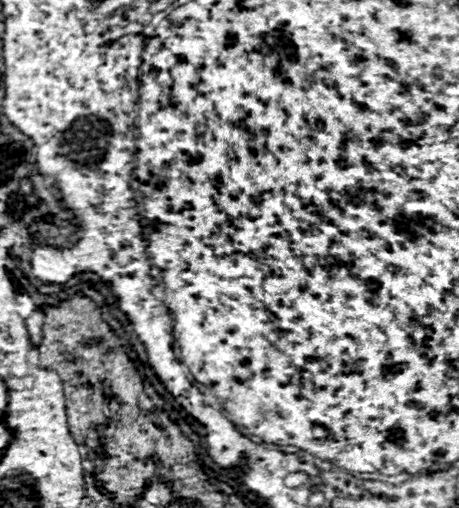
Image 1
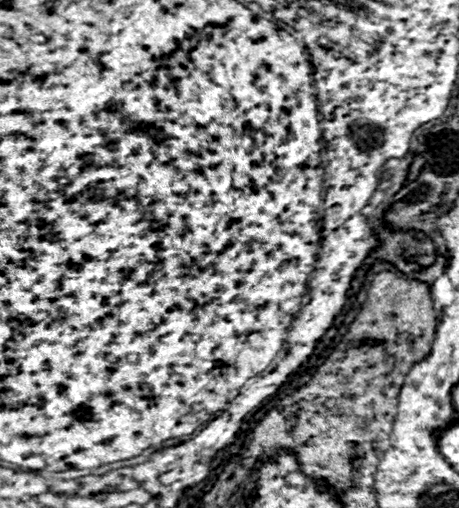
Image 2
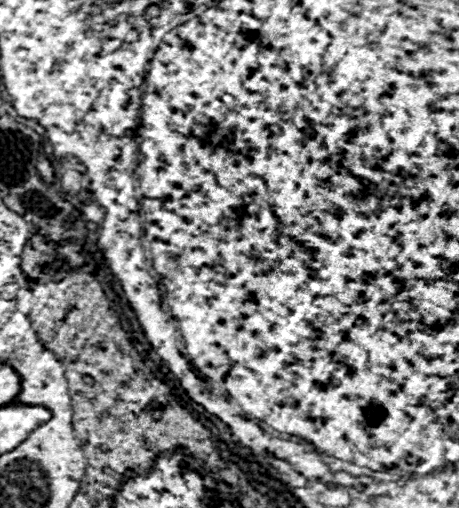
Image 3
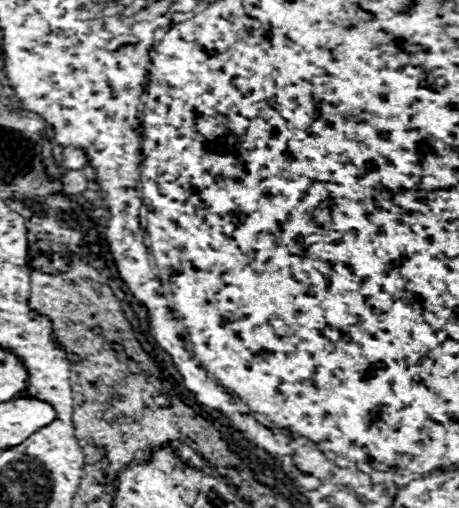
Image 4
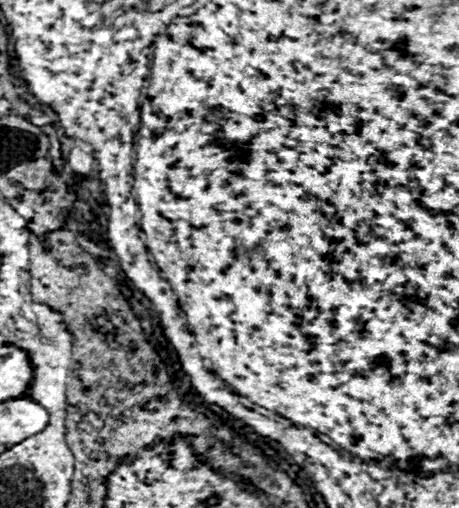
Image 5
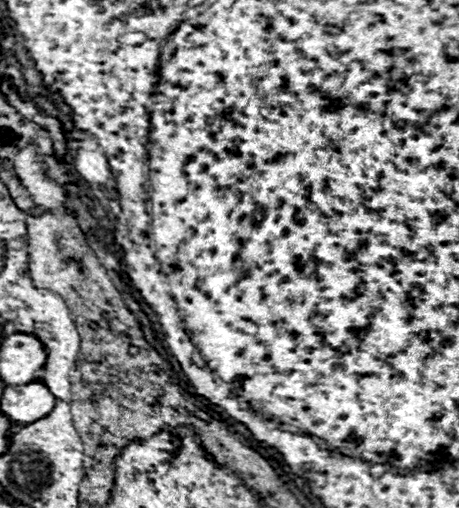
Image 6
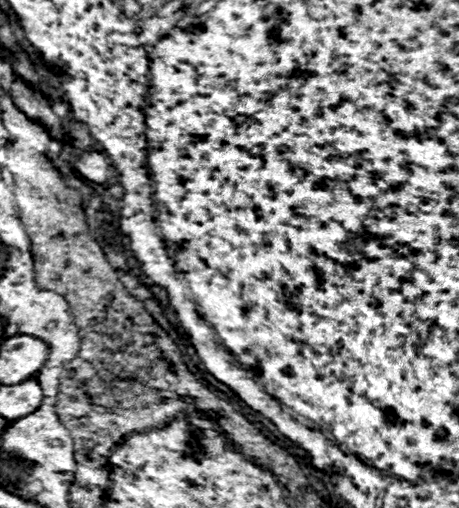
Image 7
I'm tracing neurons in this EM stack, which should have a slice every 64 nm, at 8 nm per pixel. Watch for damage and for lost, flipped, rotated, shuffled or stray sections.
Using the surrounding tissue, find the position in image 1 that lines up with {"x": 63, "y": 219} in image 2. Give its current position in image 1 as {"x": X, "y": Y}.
{"x": 394, "y": 216}

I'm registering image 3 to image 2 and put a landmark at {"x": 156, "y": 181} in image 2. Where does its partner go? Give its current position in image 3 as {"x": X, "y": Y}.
{"x": 310, "y": 178}

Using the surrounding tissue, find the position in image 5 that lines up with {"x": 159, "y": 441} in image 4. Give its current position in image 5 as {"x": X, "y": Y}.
{"x": 148, "y": 447}

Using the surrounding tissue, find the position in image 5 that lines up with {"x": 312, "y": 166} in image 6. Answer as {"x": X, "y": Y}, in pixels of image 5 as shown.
{"x": 314, "y": 160}

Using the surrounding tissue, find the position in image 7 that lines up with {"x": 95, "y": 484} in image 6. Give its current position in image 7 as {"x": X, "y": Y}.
{"x": 85, "y": 481}

